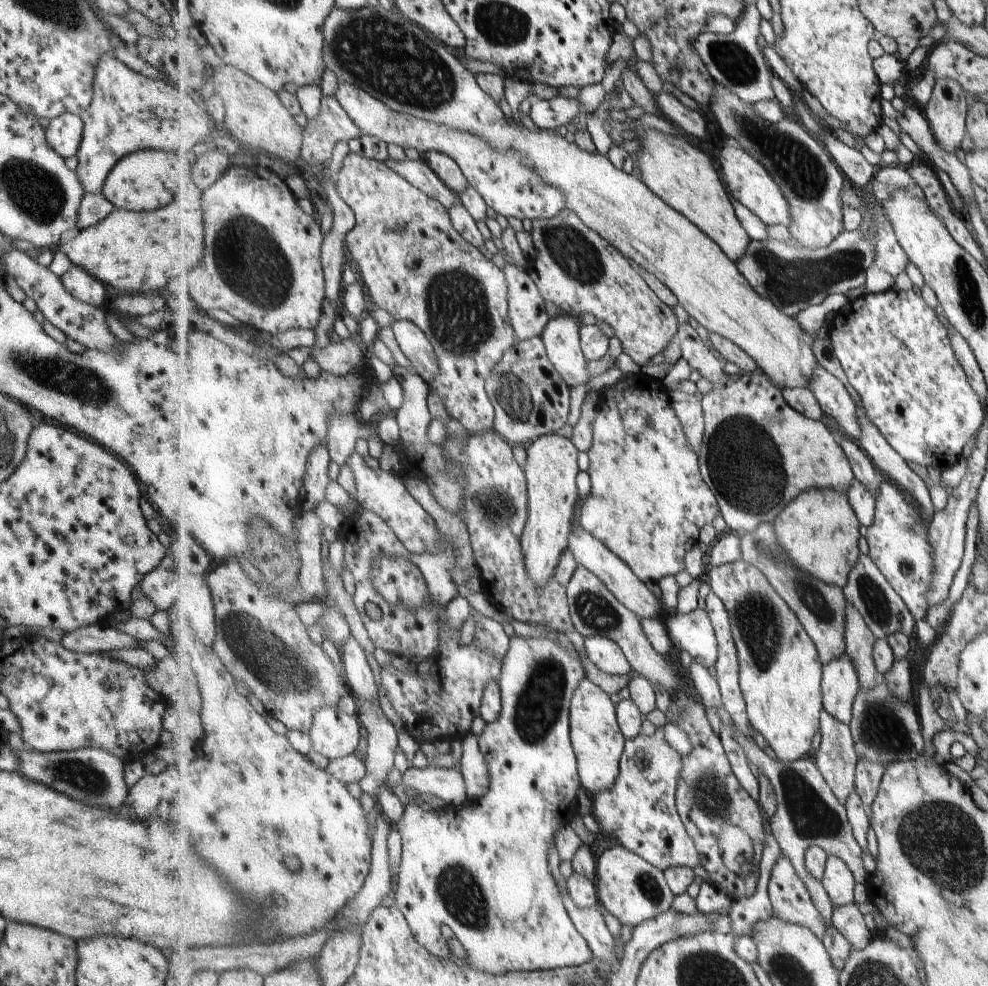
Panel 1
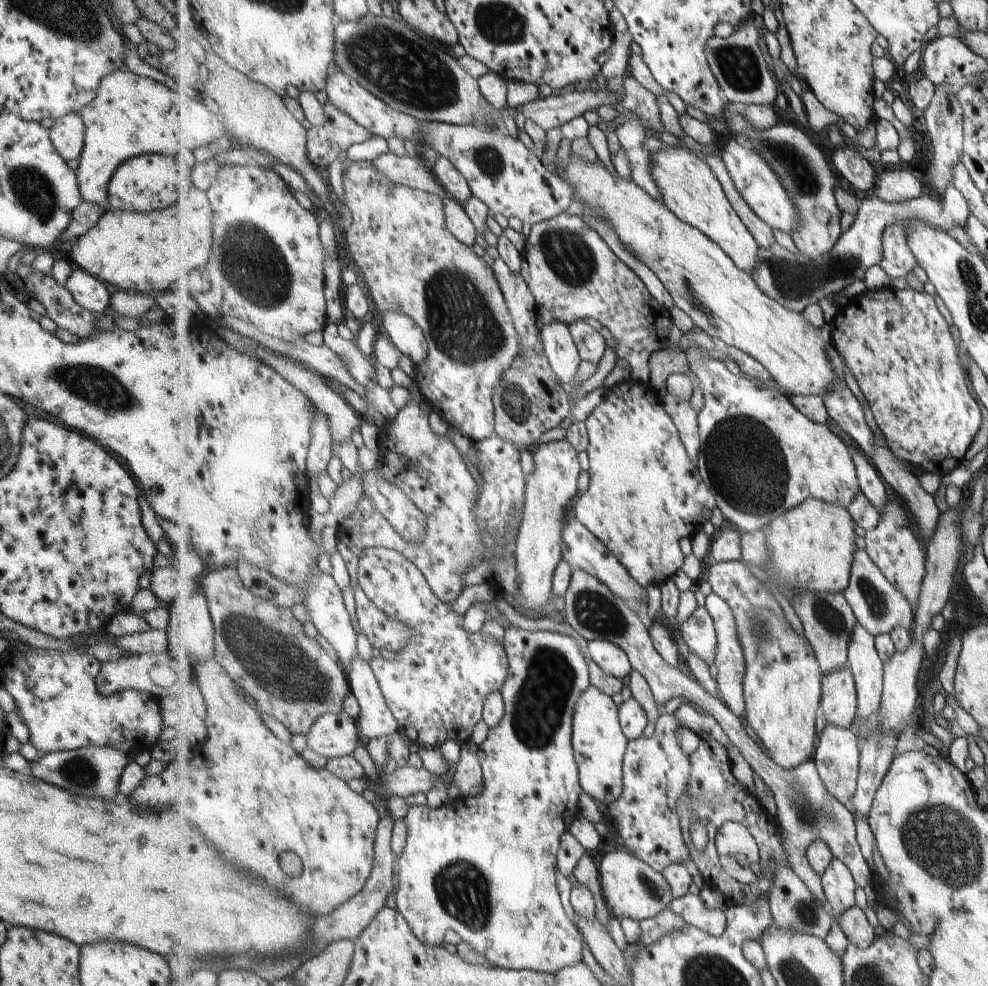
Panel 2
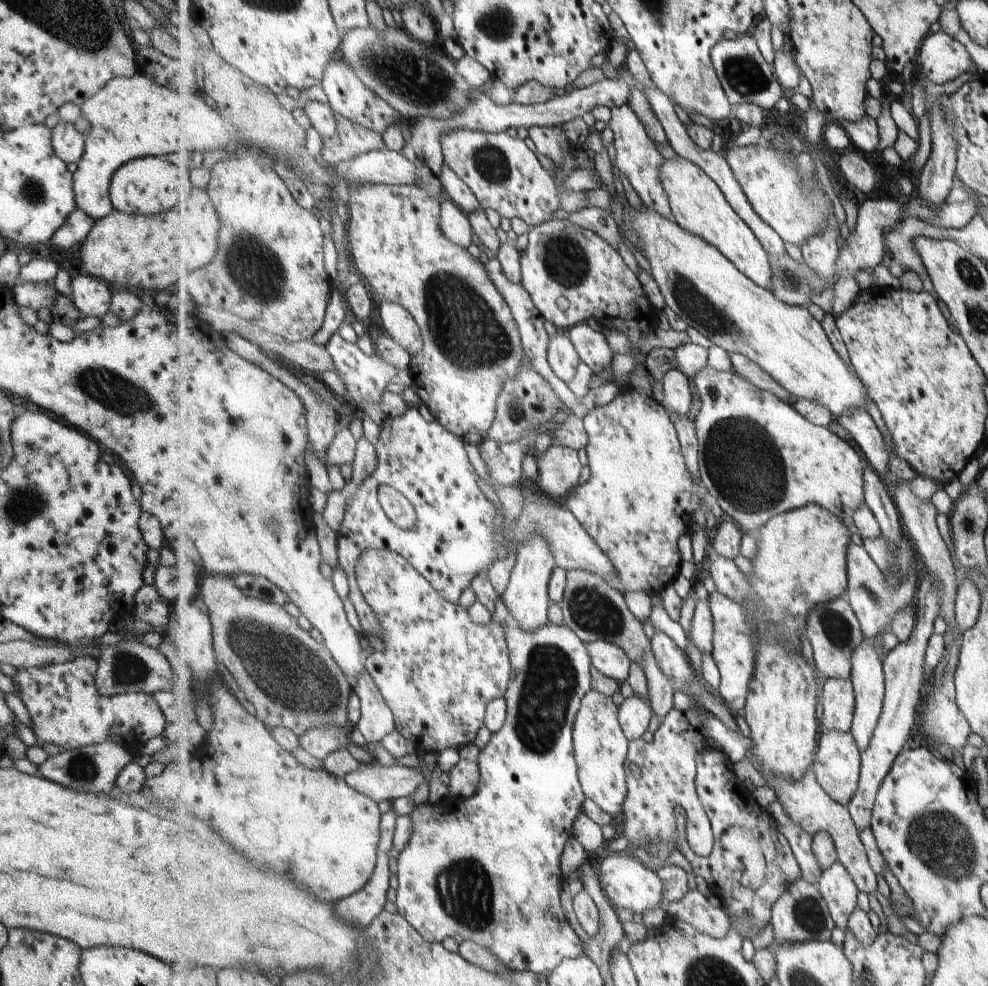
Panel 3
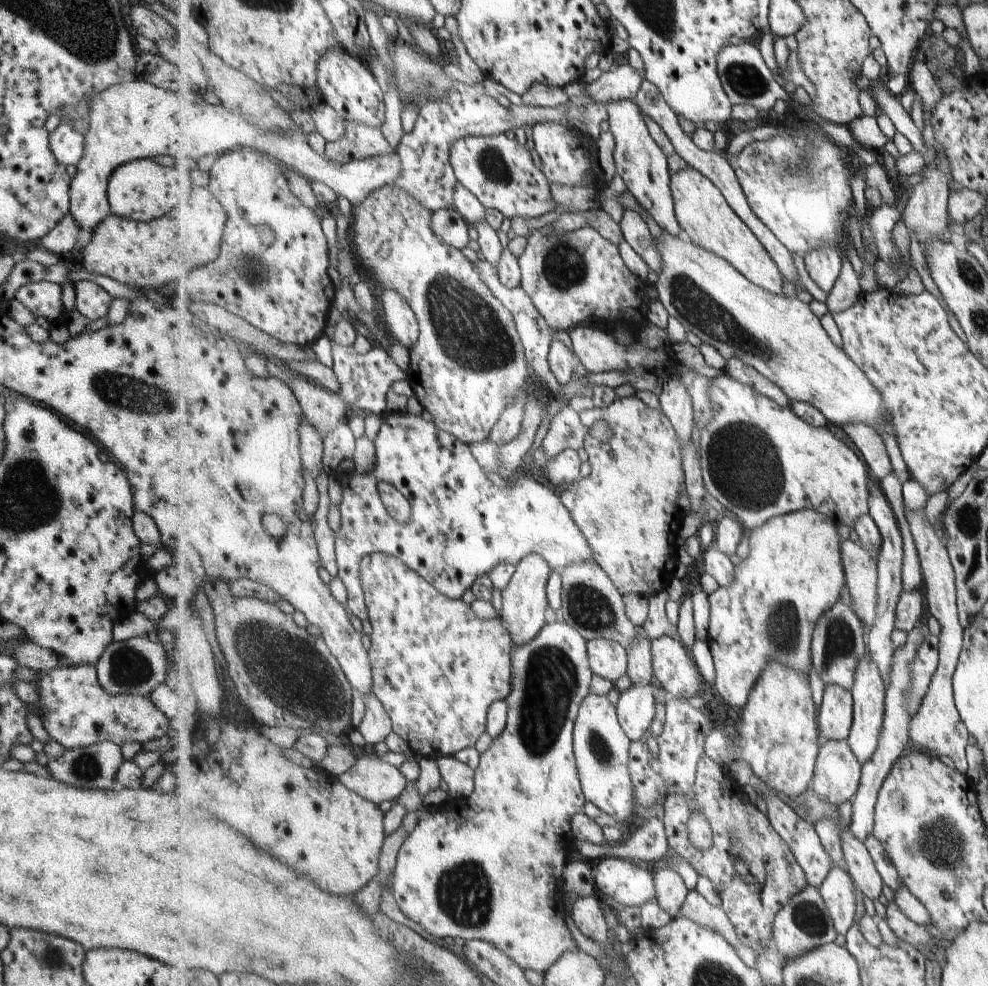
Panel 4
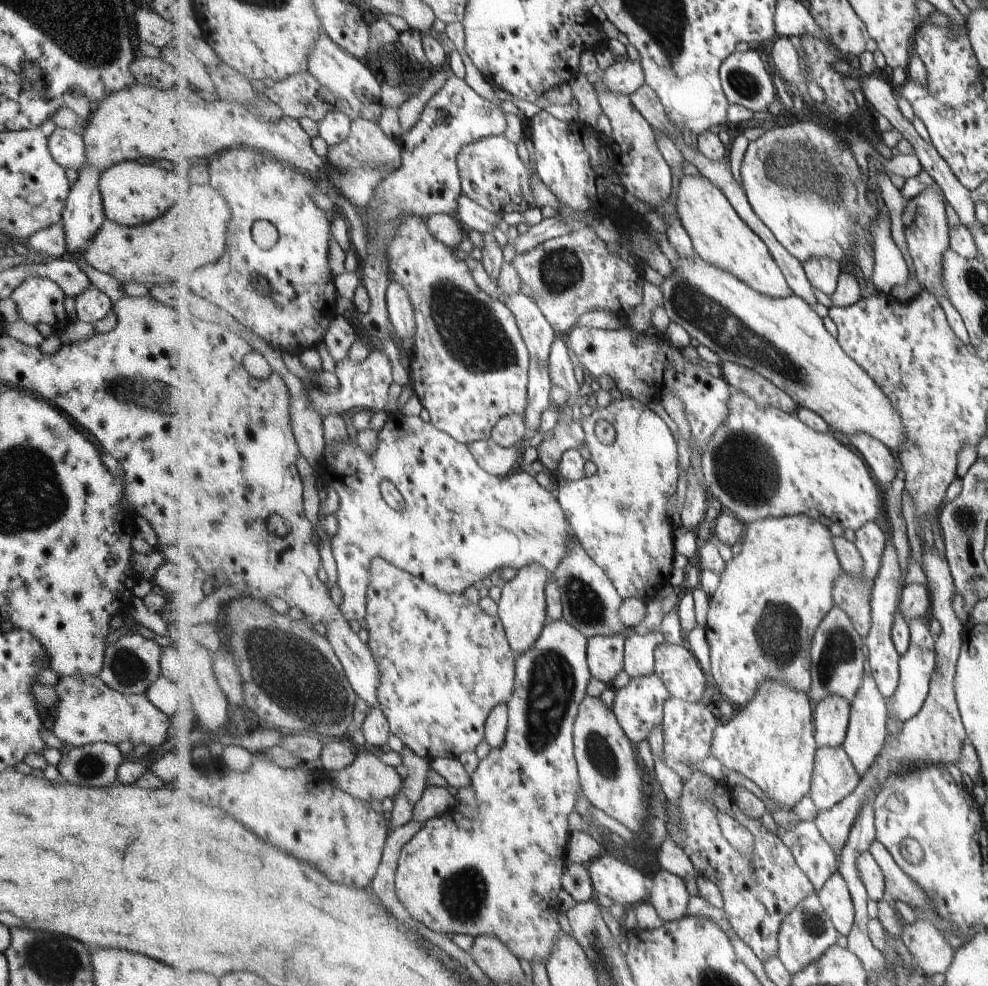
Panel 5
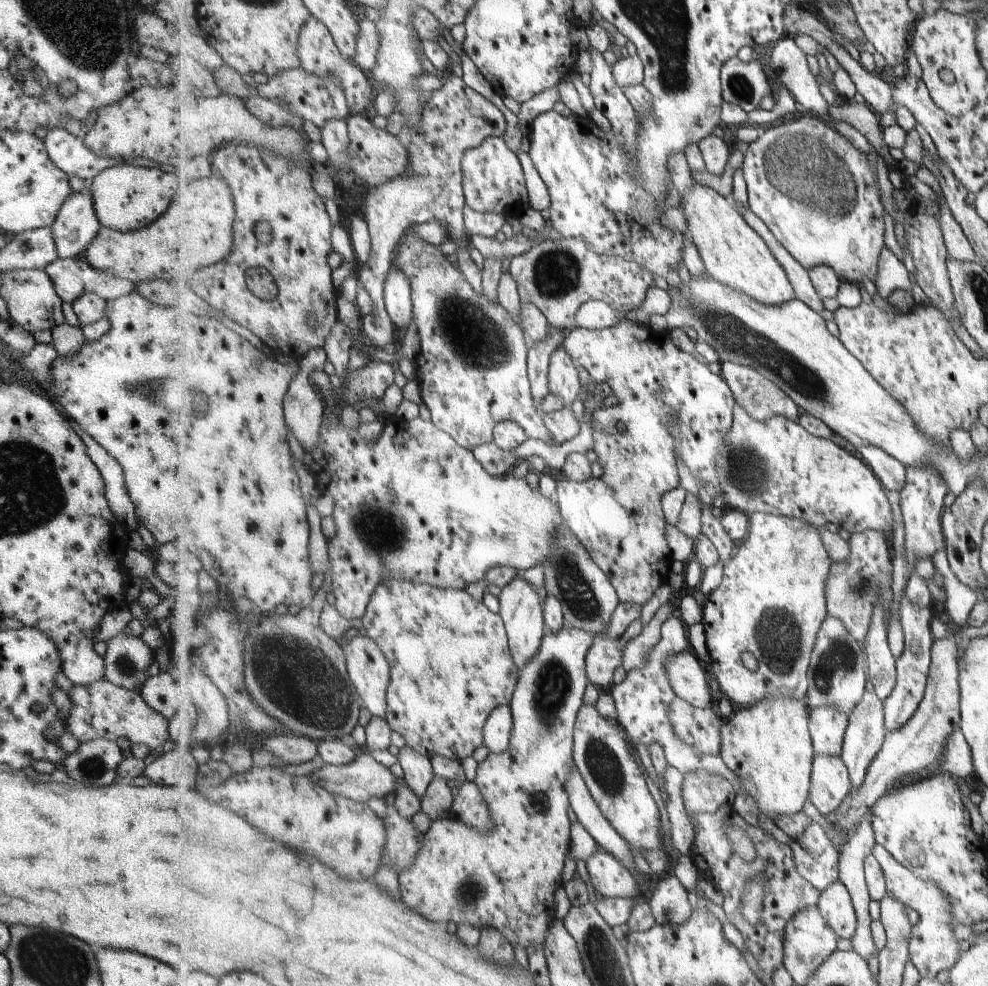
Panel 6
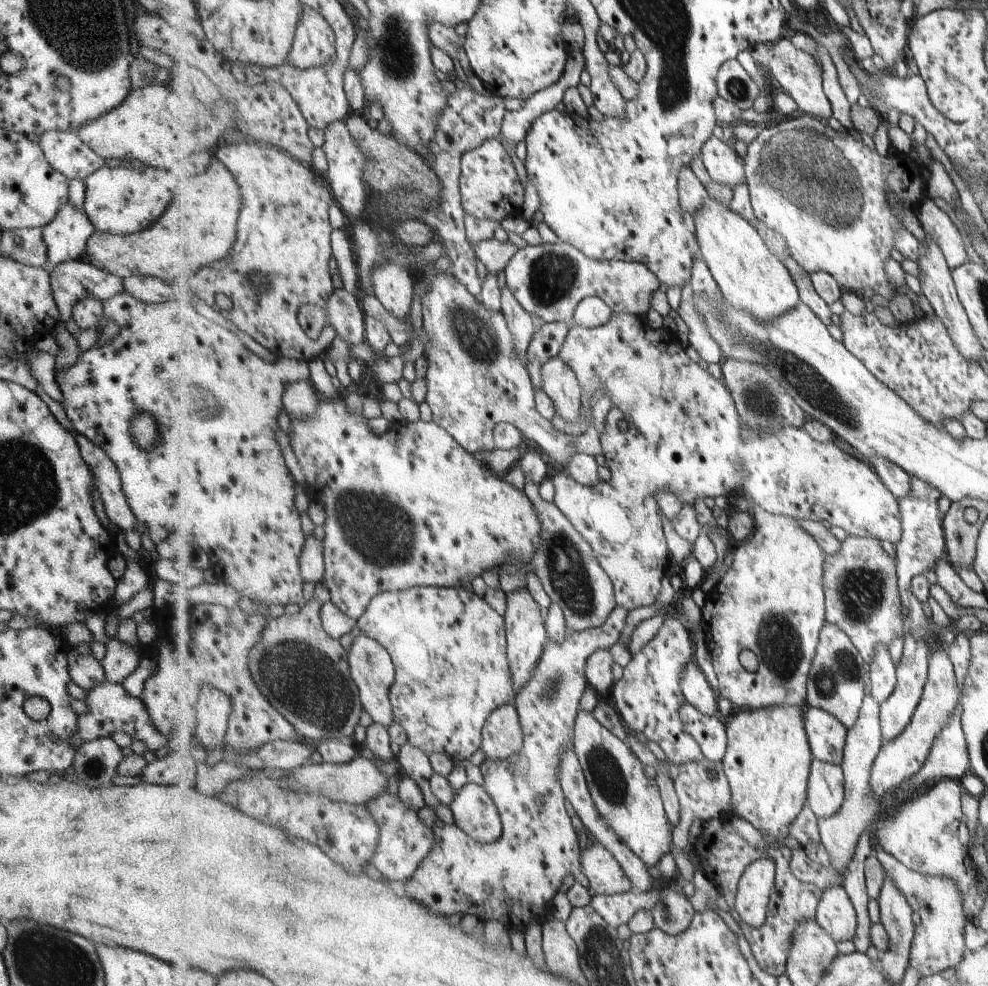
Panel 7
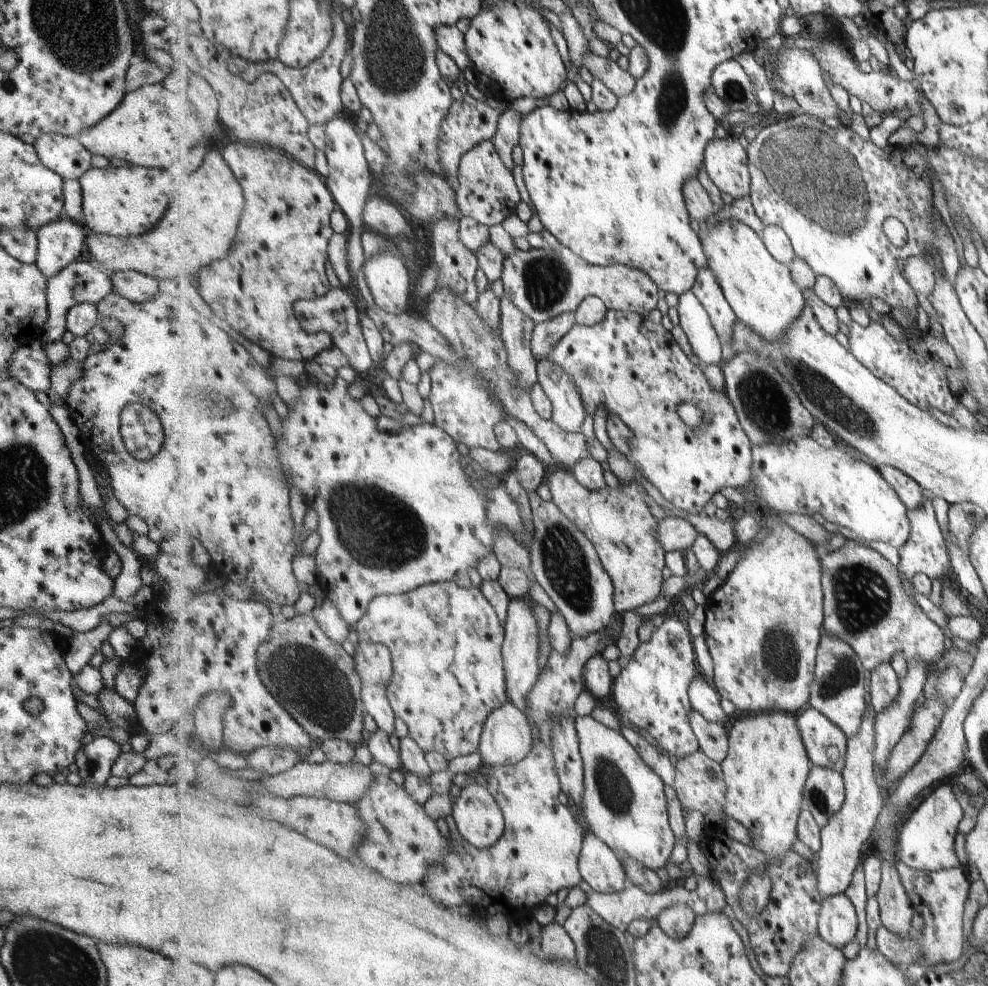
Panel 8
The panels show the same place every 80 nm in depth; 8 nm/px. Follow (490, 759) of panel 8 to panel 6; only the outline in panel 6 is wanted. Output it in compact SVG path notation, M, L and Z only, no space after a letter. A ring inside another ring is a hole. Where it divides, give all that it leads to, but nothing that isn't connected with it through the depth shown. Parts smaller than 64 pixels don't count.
M500 705L489 716L484 727L484 746L490 753L503 754L511 746L511 730L513 730L512 707Z

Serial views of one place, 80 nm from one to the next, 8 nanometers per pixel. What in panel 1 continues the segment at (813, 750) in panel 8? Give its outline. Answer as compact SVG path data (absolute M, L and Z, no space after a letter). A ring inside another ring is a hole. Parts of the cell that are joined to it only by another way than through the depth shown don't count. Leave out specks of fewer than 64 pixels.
M847 653L824 665L822 687L825 709L849 724L861 686L858 670Z

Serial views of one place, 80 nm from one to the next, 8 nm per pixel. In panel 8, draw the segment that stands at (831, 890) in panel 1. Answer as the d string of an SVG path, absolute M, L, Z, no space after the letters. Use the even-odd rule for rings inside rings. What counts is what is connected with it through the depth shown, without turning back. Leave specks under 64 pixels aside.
M846 892L824 899L820 910L818 930L829 944L841 950L856 939L858 912Z

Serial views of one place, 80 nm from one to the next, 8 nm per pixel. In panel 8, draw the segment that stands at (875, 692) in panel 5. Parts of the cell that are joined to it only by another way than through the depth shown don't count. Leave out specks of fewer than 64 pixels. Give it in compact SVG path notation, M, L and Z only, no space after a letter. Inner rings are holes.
M868 704L860 733L855 737L848 737L848 749L846 752L845 766L842 770L846 786L846 799L841 810L831 817L829 824L821 828L821 850L817 852L818 890L827 897L845 893L854 877L854 872L860 865L861 852L869 836L873 834L878 825L878 818L885 806L882 788L876 779L876 716L875 707Z

